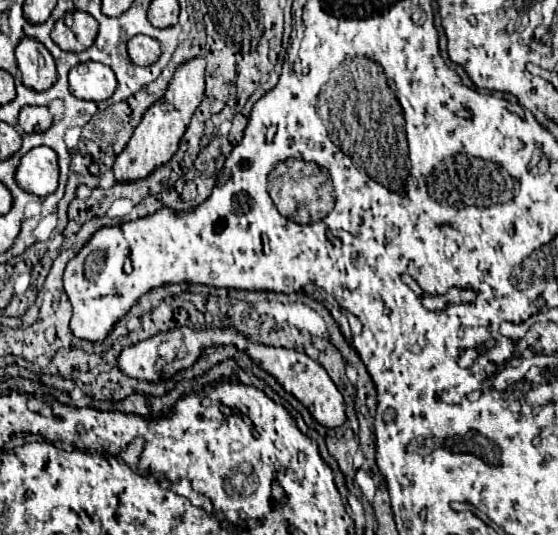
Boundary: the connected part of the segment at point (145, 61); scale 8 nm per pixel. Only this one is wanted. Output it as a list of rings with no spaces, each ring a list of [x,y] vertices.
[[[138,34],[138,36],[130,38],[128,54],[130,54],[130,60],[134,64],[150,66],[150,64],[154,64],[160,58],[162,48],[160,48],[158,40],[154,40],[150,36],[144,36],[144,34]]]

